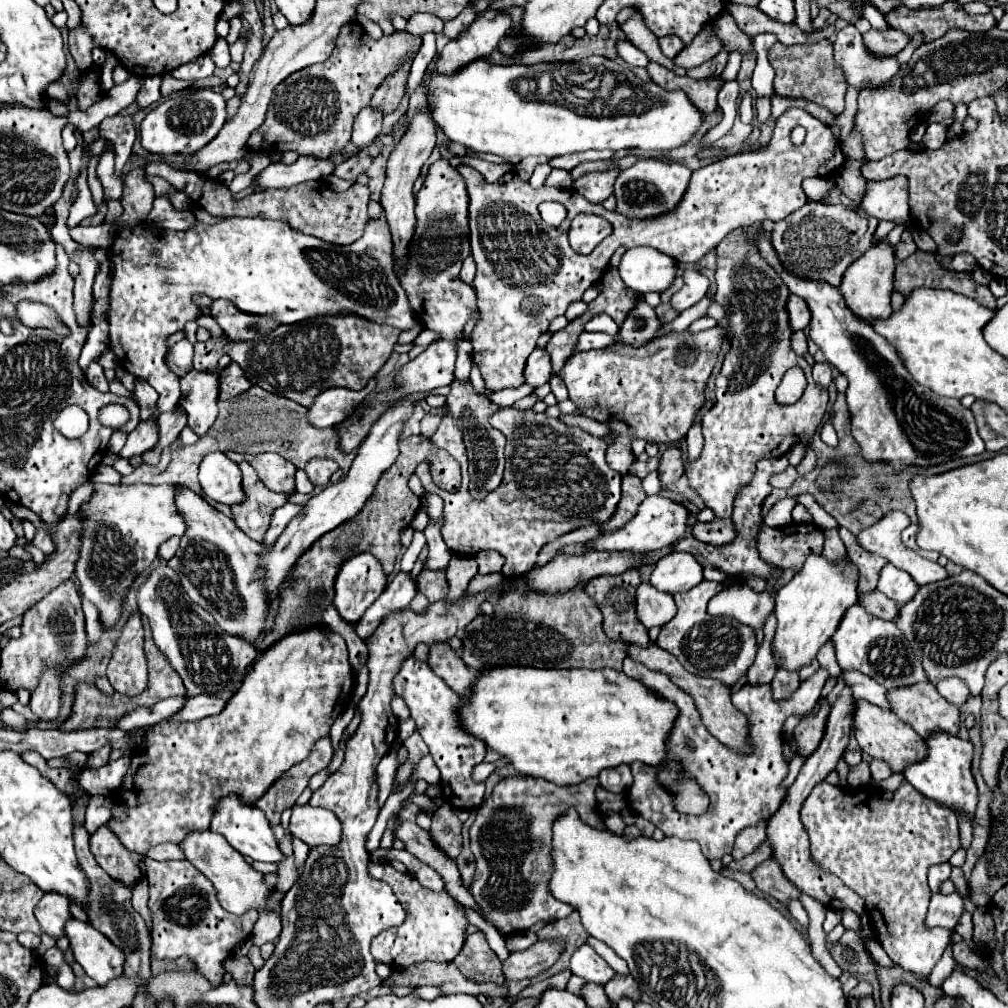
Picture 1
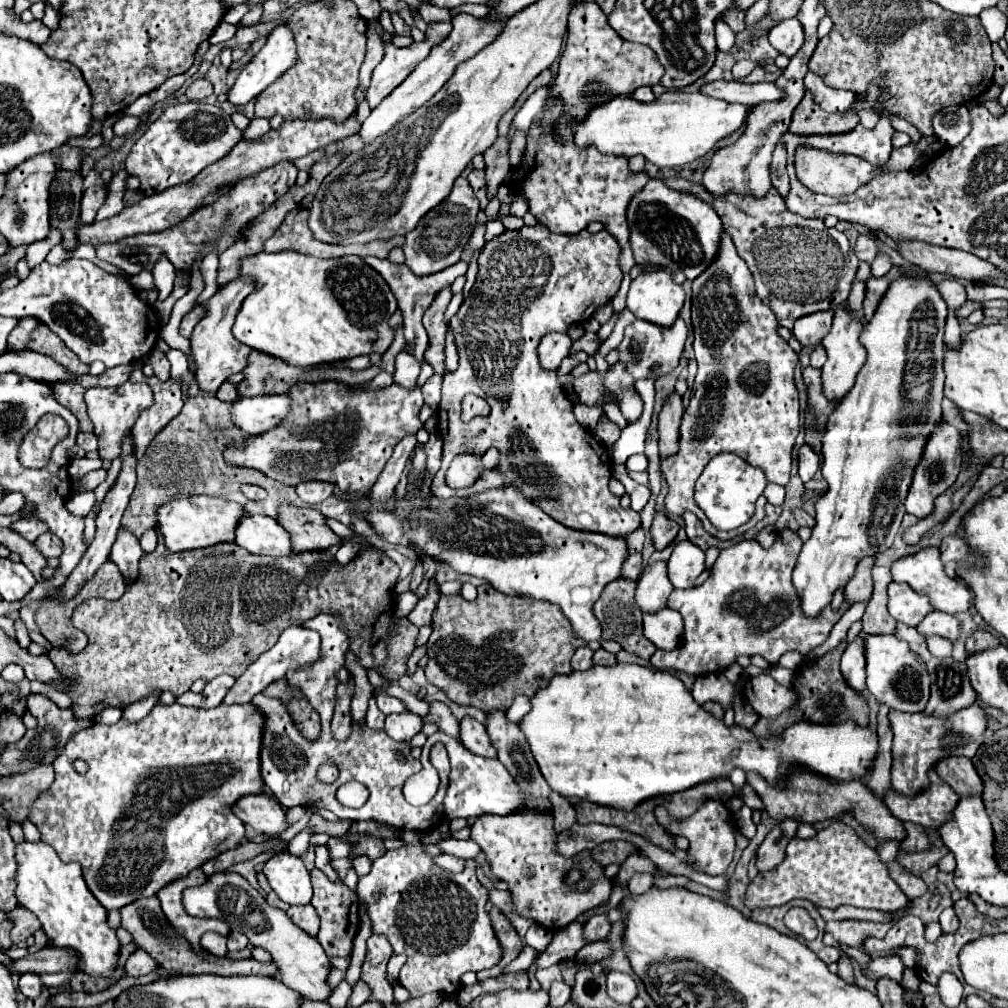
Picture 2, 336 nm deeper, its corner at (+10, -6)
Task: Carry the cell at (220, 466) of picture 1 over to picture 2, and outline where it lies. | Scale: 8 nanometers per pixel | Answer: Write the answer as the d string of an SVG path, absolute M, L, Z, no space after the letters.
M251 515L237 527L237 545L253 555L289 557L293 555L289 533L271 517Z

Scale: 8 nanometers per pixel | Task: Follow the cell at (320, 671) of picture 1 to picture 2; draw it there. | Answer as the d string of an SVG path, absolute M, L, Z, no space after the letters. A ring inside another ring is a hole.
M155 705L153 711L137 721L137 723L127 723L127 719L119 719L115 725L101 725L101 723L93 723L91 727L77 731L67 745L63 747L61 755L53 761L55 767L55 781L51 783L51 787L47 791L43 791L35 801L33 807L29 811L29 821L39 829L41 833L41 841L51 845L59 859L65 863L77 861L83 867L83 879L89 887L89 891L95 895L95 899L105 907L105 909L123 909L125 905L133 903L135 899L143 899L143 897L155 897L163 887L167 887L169 883L173 883L175 879L181 879L185 875L189 875L193 869L201 867L203 863L215 859L219 855L221 849L233 849L237 847L237 843L245 837L245 825L233 815L231 807L233 803L241 797L241 795L249 795L249 793L261 793L263 791L263 779L261 779L261 761L259 761L259 751L261 751L261 713L251 705L217 705L213 709L197 709L197 707L185 707L185 705ZM83 759L87 763L87 771L81 775L77 773L71 763ZM229 835L233 835L235 839L227 843ZM227 843L227 847L223 847Z

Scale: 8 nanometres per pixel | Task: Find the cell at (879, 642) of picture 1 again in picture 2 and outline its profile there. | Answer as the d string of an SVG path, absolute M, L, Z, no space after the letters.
M865 635L867 655L867 687L875 699L897 711L919 713L929 701L929 675L919 655L895 635Z

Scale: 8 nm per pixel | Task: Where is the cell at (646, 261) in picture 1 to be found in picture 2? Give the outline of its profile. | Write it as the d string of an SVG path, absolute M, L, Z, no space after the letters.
M655 271L655 273L641 273L637 279L631 281L629 295L627 295L627 309L643 321L649 321L659 327L671 327L679 317L679 311L685 303L685 291L677 285L669 271Z

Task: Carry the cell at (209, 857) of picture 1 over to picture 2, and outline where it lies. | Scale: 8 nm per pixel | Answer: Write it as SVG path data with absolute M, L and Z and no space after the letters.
M215 873L201 887L185 889L183 903L189 915L225 919L231 931L241 931L249 937L249 941L255 947L267 949L279 967L279 979L291 989L295 989L301 997L309 1001L327 1001L331 997L331 991L333 991L329 985L331 965L321 943L317 943L317 939L309 937L297 925L293 925L285 911L271 907L259 895L257 889L251 889L251 885L241 875Z

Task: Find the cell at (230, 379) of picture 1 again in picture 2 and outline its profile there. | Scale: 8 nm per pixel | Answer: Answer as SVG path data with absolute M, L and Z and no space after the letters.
M225 381L225 383L219 387L219 391L217 391L217 399L221 399L221 401L227 401L227 403L233 403L233 401L237 401L237 399L239 399L237 387L235 387L235 385L231 385L229 381Z

